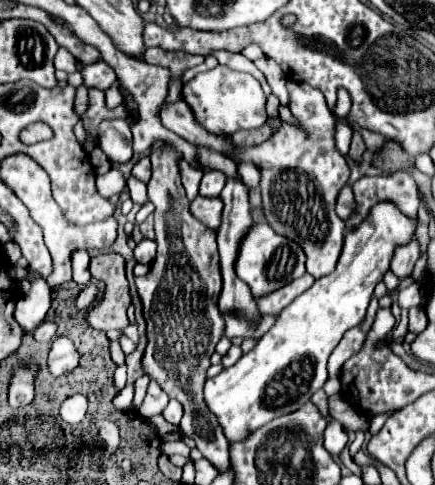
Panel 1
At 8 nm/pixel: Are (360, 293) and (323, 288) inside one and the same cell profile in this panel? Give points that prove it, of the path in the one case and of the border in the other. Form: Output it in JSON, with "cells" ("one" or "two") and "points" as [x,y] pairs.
{"cells":"one","points":[[357,297],[325,297]]}

